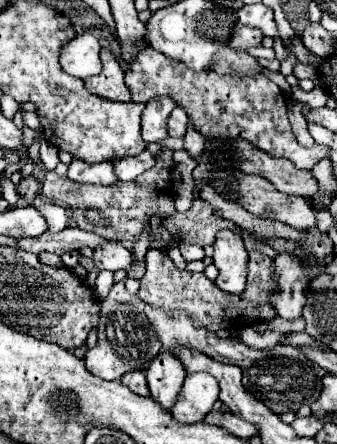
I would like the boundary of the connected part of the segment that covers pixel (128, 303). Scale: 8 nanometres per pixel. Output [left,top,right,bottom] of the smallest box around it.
[84,282,162,380]

